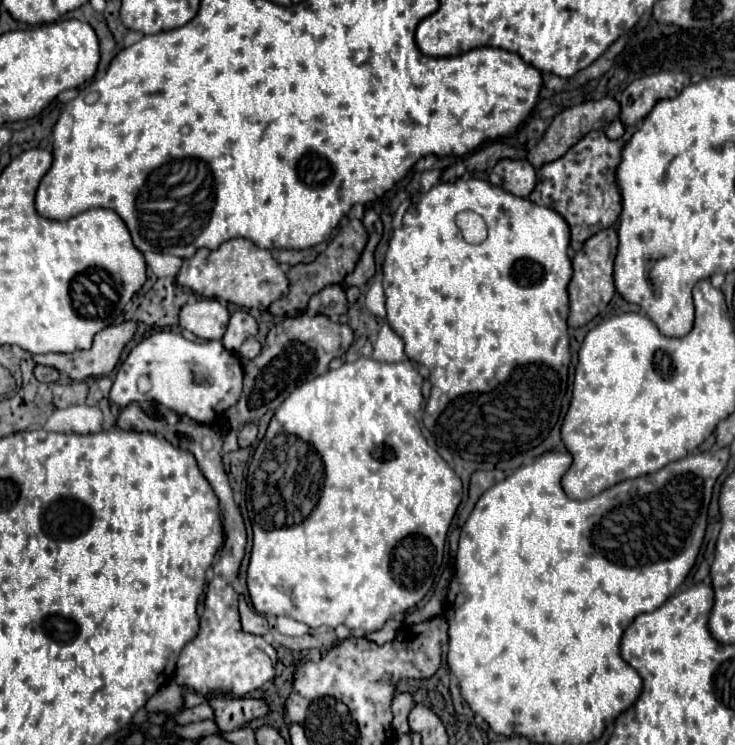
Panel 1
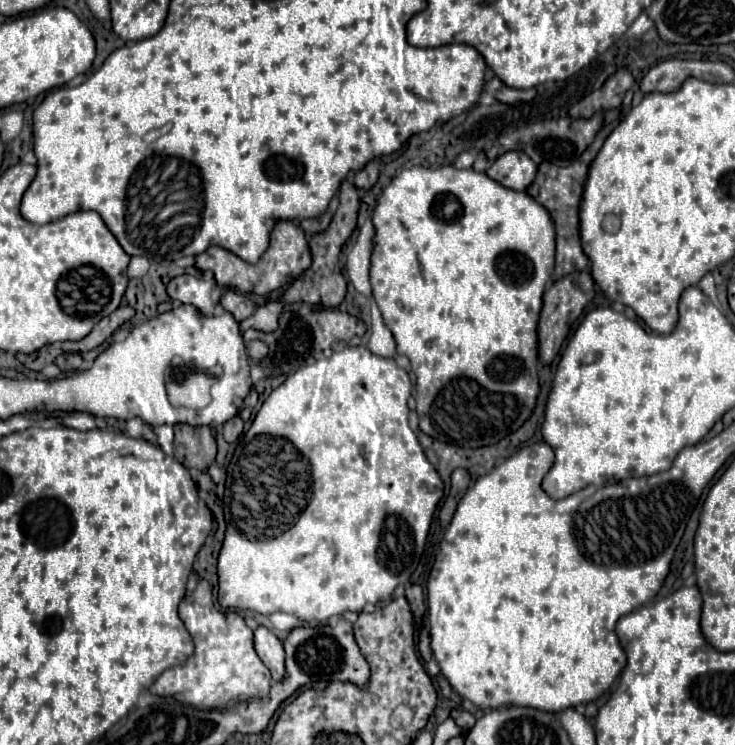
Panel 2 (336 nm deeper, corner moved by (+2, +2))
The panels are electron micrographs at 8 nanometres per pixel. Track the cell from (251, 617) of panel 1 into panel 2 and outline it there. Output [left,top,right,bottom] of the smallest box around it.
[255,626,285,684]

